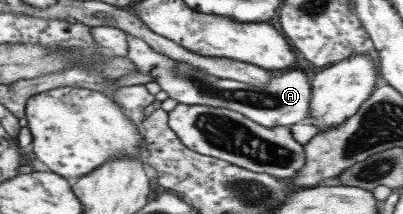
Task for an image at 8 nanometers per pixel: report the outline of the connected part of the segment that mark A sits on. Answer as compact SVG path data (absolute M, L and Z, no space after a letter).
M127 32L127 56L141 74L153 76L157 79L160 90L167 92L169 98L174 97L177 102L187 104L189 106L215 106L215 108L225 108L227 110L235 110L239 114L243 114L245 118L251 118L261 126L271 128L272 126L285 126L303 122L305 118L311 115L311 79L307 77L305 71L299 68L291 68L289 70L279 71L276 76L271 78L271 82L267 86L253 86L253 84L245 84L227 78L217 78L209 73L193 67L193 65L181 61L175 61L166 54L155 52L144 40L135 38Z

